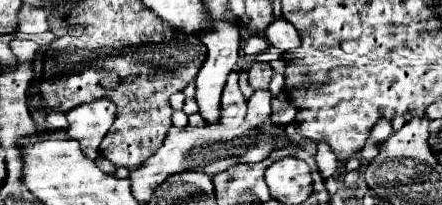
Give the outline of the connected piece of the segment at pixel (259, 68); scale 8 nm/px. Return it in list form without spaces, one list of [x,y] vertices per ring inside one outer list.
[[[256,62],[256,64],[252,64],[248,74],[250,74],[250,84],[252,84],[254,90],[258,90],[258,88],[268,90],[268,84],[270,84],[270,80],[274,76],[274,70],[272,70],[272,66],[268,62]]]

